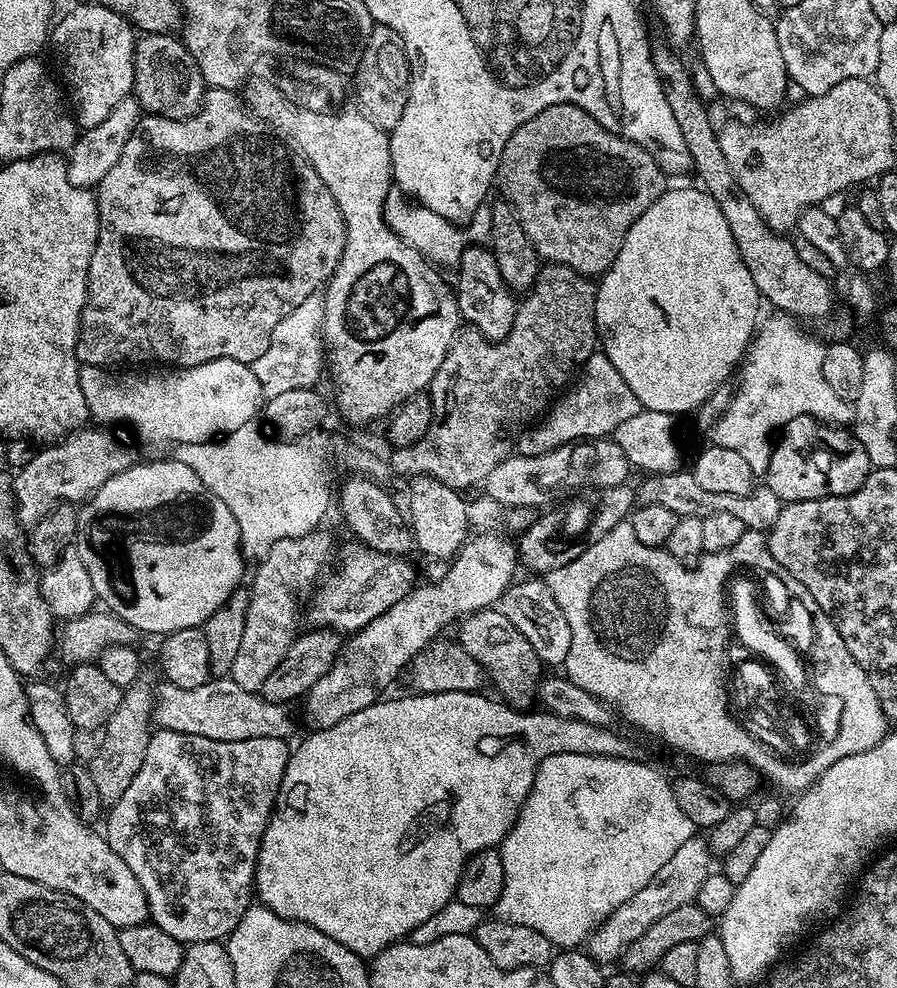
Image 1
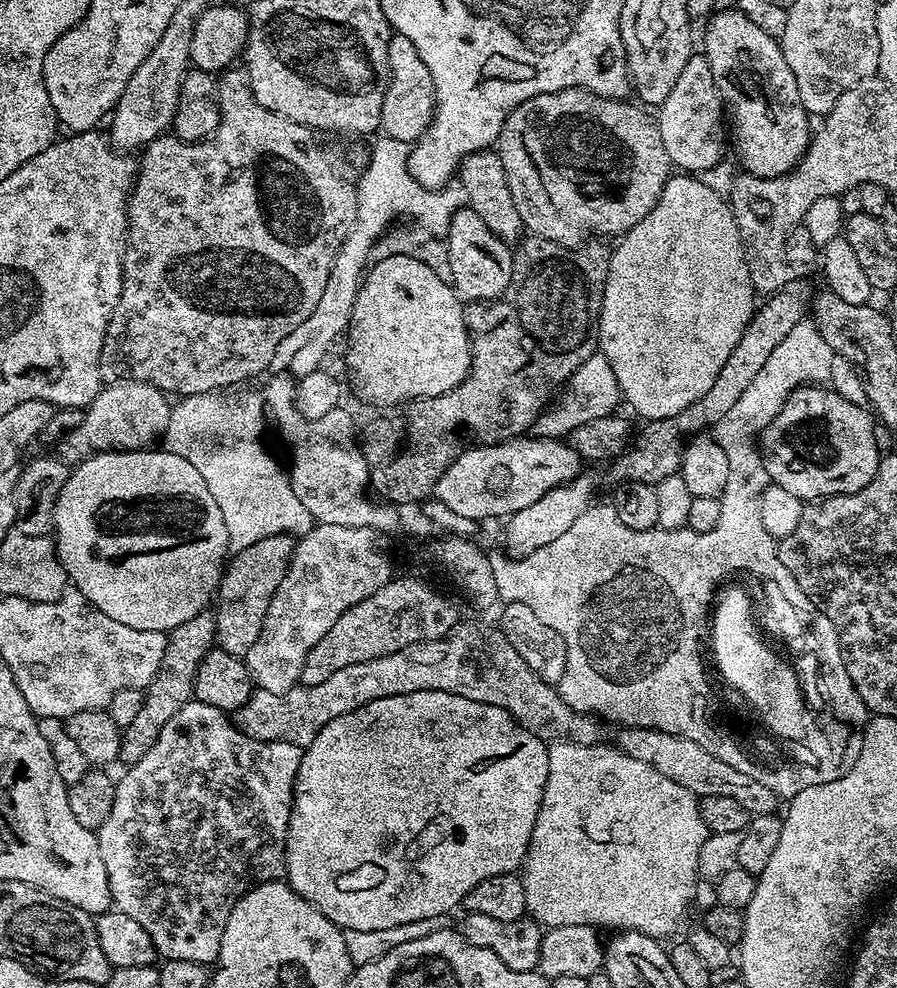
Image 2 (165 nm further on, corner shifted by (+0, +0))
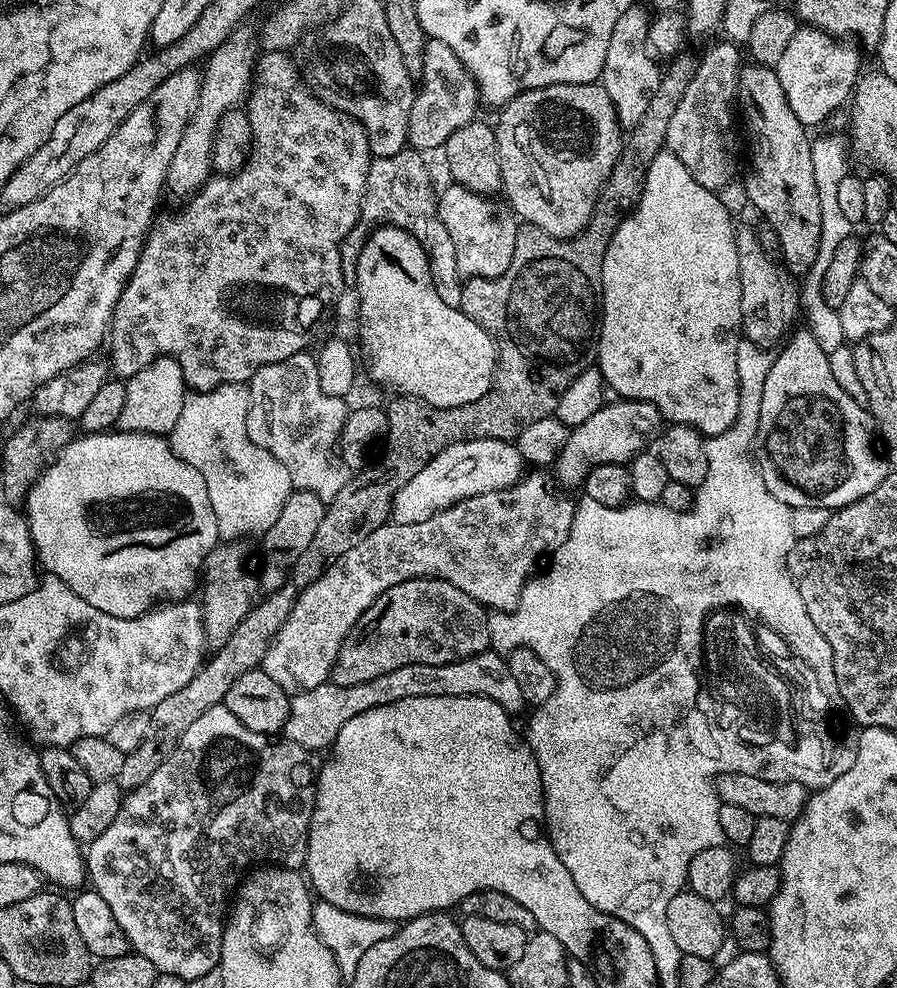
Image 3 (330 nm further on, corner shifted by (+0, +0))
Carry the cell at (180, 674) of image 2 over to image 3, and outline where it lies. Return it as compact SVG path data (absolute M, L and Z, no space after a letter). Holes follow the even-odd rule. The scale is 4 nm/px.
M244 540L217 543L204 559L202 588L204 584L204 639L213 649L218 649L238 630L238 622L246 618L254 601L261 595L258 560L252 557L251 543Z

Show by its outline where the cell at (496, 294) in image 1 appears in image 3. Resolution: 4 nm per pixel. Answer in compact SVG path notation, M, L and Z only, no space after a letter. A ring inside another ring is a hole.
M452 182L445 192L439 193L439 205L442 223L450 232L451 241L454 242L455 257L457 259L457 273L461 277L494 278L501 276L510 266L514 258L514 242L518 217L503 199L483 196L482 194L464 188L462 185Z

